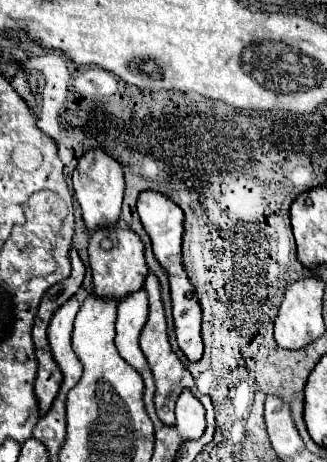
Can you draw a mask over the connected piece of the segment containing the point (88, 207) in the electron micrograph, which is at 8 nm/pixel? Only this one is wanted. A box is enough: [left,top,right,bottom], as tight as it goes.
[72,150,124,232]

